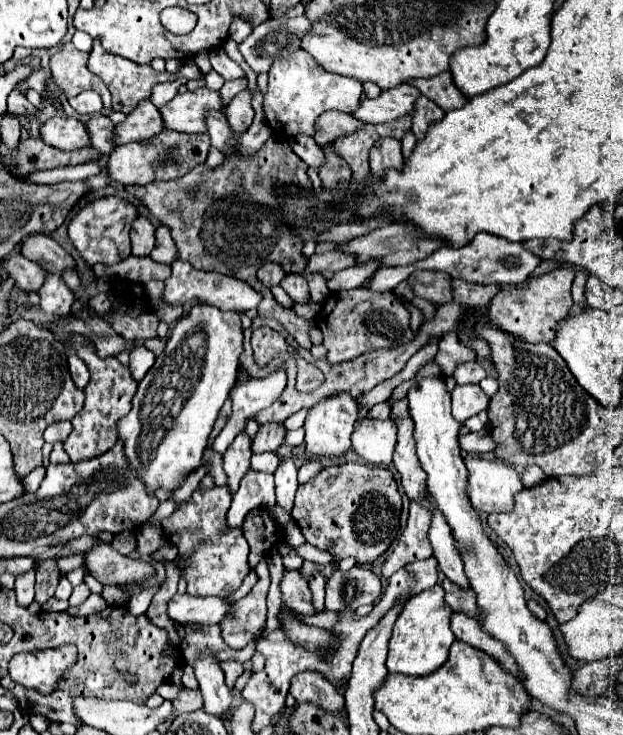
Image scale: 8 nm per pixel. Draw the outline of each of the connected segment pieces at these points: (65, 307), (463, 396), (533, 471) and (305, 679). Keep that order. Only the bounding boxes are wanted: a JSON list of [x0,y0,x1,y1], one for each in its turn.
[[39,275,75,317],[451,385,489,423],[521,465,545,487],[289,673,345,713]]

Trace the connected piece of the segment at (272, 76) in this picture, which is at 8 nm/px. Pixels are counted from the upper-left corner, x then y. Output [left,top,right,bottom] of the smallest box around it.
[263,49,363,139]

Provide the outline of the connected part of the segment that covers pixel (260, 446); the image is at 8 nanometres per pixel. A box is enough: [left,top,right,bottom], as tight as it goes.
[253,423,285,454]

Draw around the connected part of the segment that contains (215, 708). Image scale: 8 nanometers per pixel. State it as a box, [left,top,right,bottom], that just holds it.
[195,655,233,717]

